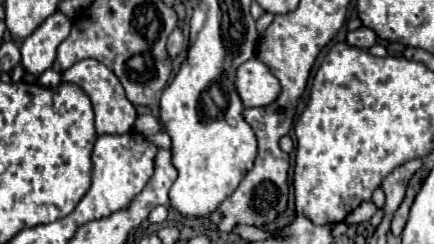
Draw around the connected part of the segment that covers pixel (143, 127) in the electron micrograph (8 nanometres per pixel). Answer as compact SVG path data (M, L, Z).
M139 115L133 129L137 133L145 133L145 135L153 135L153 133L163 131L163 127L161 127L161 123L159 123L159 119L155 115Z

